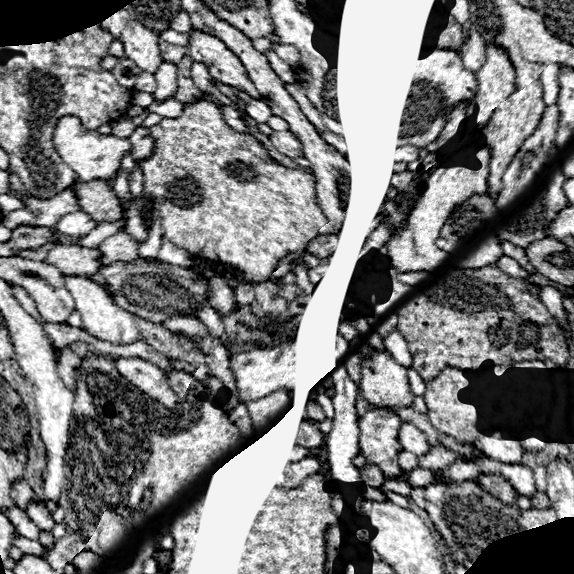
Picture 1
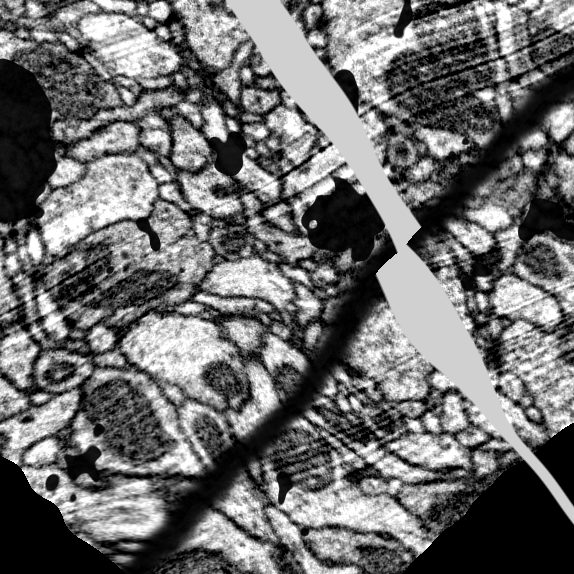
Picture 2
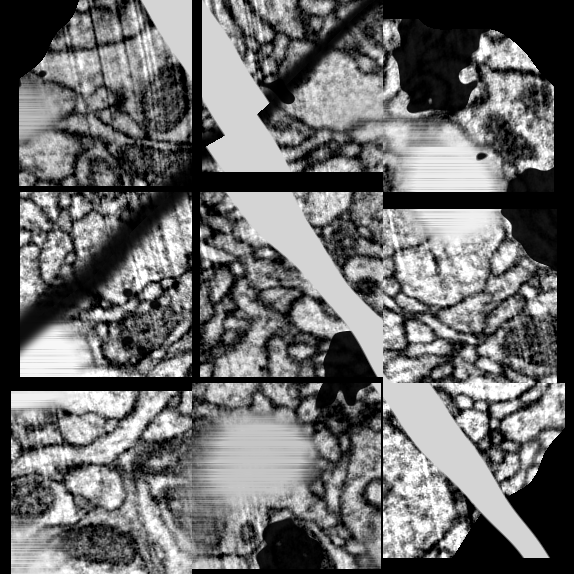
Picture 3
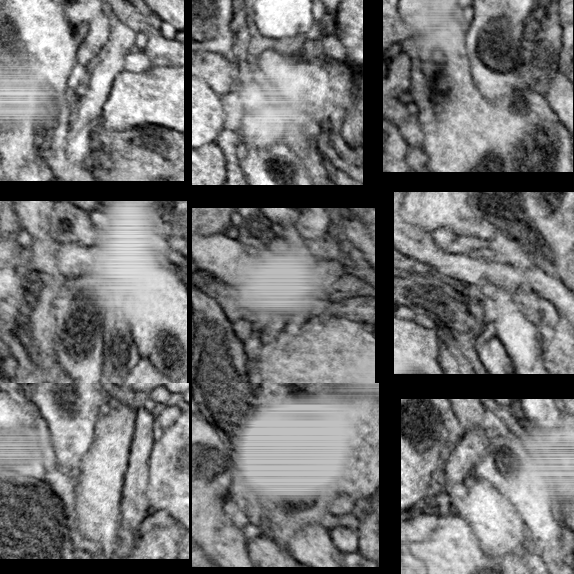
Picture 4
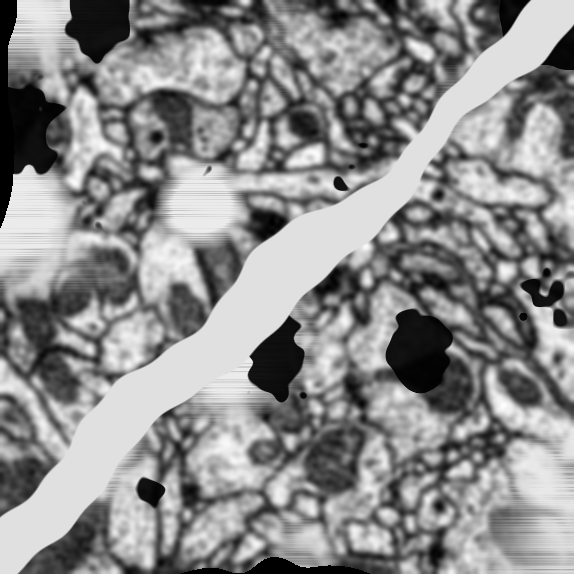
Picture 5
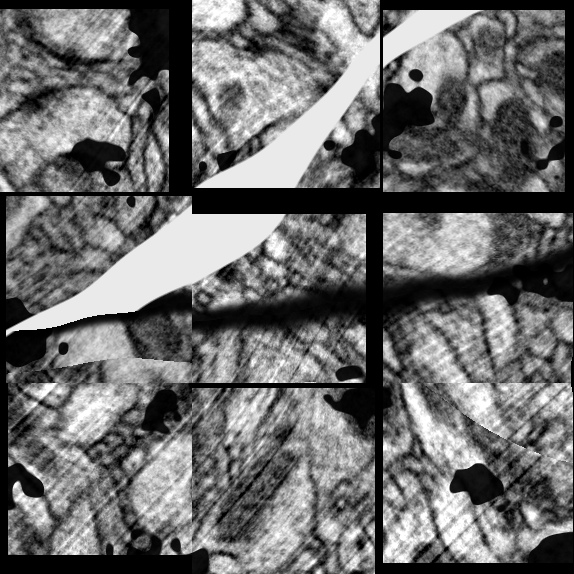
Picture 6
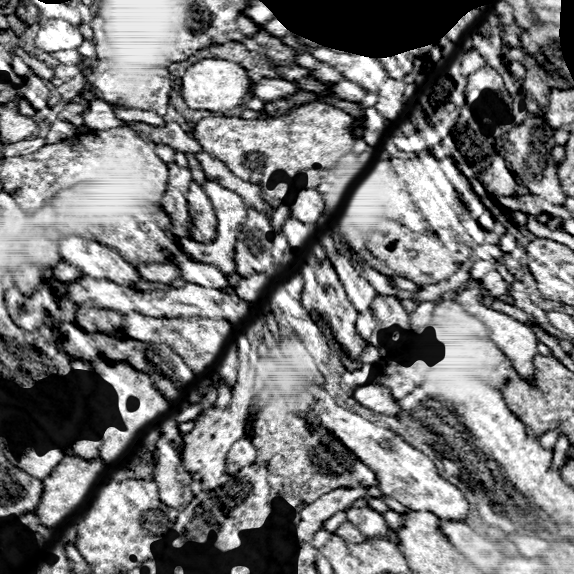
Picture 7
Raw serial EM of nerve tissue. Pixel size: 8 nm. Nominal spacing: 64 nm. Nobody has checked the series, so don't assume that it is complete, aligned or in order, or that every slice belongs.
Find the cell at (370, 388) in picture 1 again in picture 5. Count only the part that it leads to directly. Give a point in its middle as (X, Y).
(297, 125)

